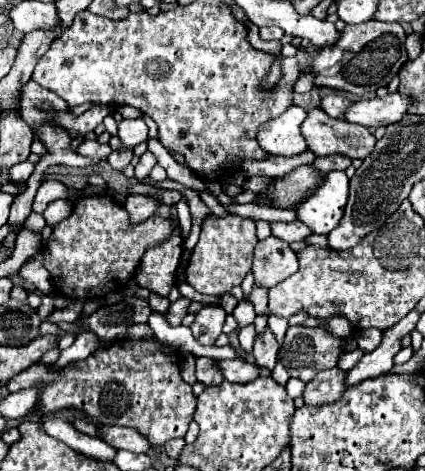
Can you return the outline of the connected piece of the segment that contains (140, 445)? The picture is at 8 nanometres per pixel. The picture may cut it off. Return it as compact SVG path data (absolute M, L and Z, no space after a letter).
M102 426L100 428L102 440L106 440L110 446L118 450L130 450L130 452L148 452L152 446L148 444L148 438L142 436L136 428L124 428L124 426Z

